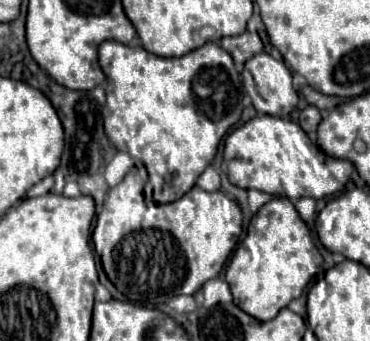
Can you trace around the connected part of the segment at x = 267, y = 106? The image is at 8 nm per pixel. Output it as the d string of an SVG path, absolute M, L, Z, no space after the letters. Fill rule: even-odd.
M269 53L253 55L245 63L243 83L259 113L287 117L297 107L299 97L291 85L291 71Z

